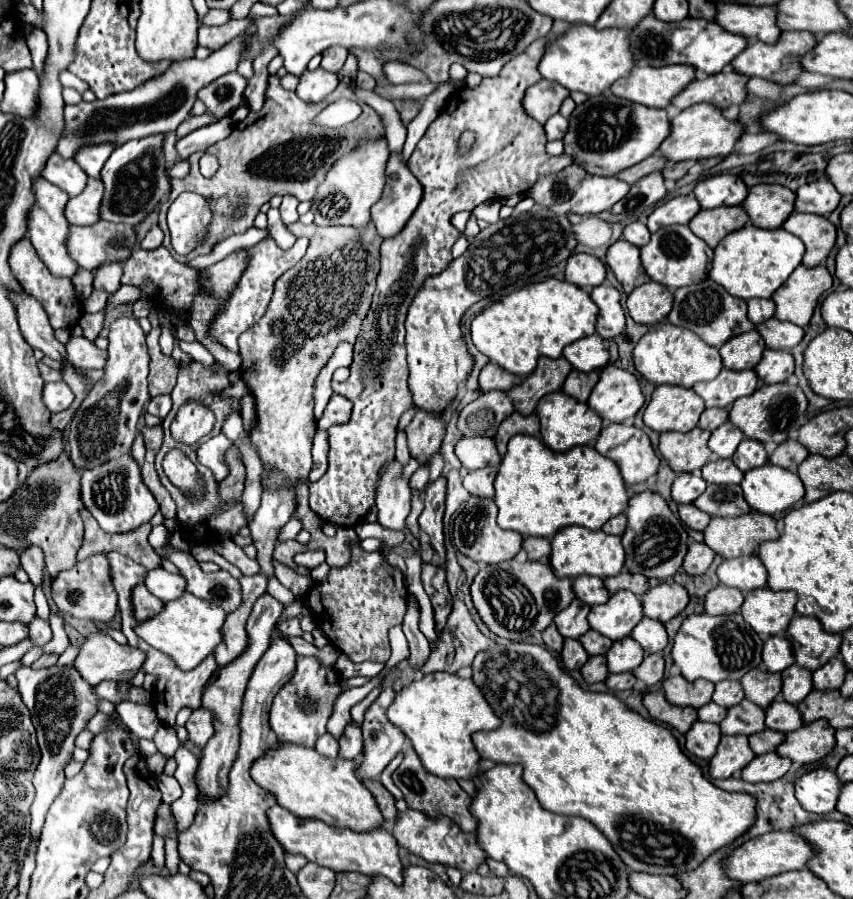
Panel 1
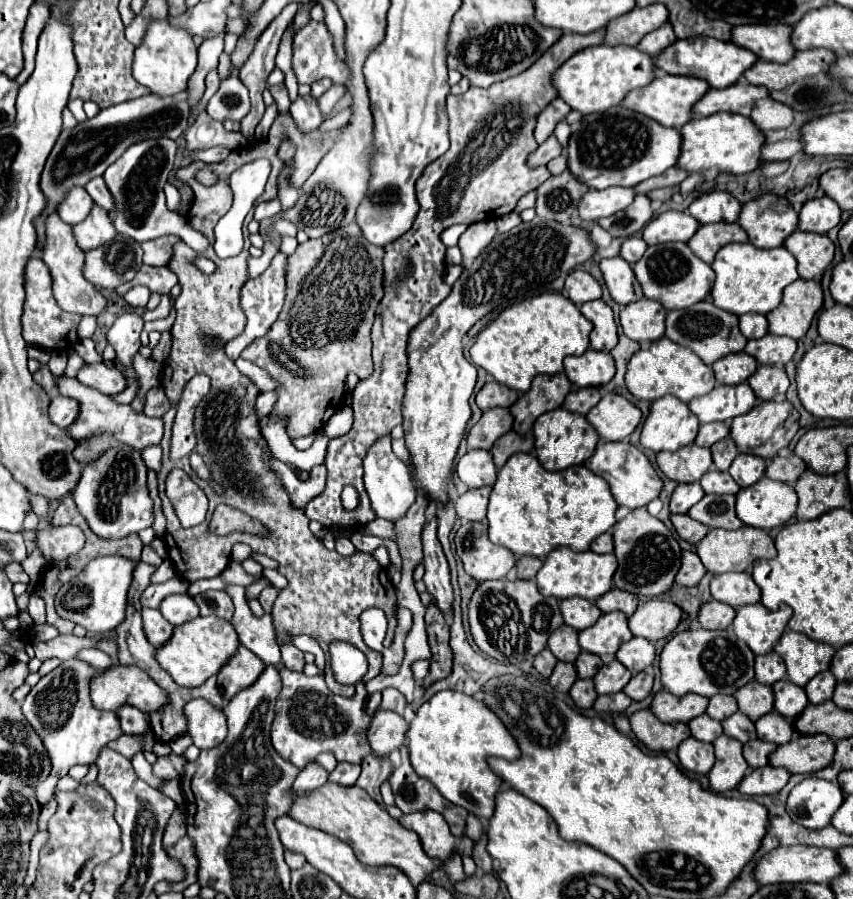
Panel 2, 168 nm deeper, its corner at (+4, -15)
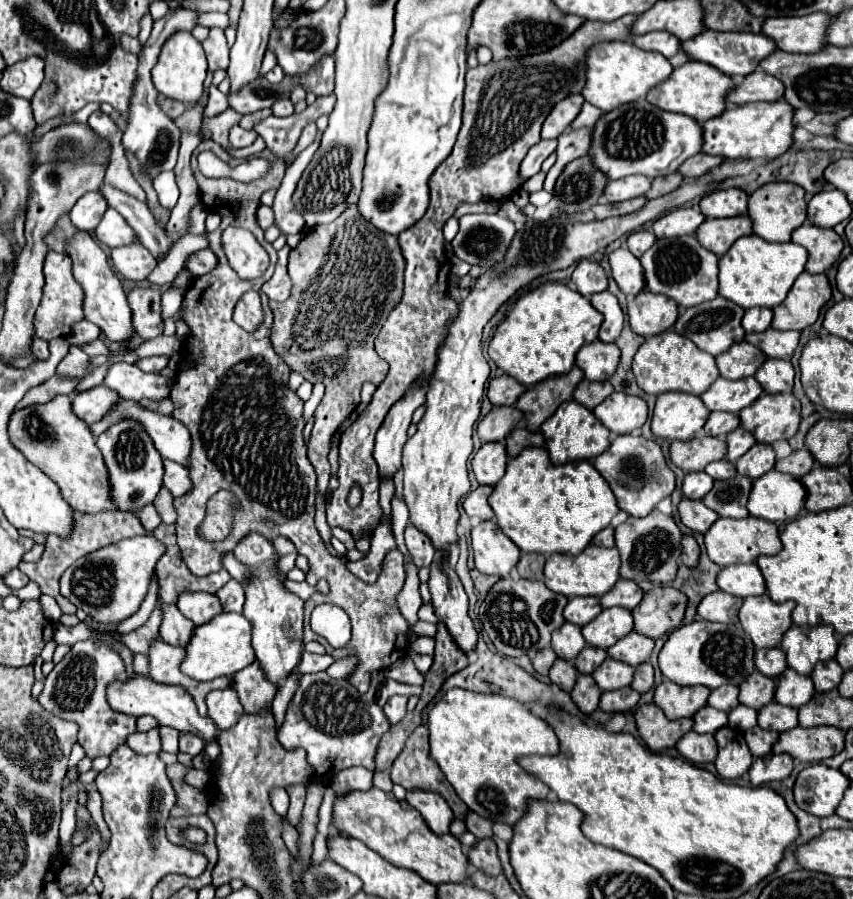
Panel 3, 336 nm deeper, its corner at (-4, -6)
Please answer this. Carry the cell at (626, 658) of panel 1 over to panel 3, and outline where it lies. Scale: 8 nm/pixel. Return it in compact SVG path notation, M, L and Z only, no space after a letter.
M607 658L593 672L593 678L599 684L599 688L607 692L607 690L619 690L619 688L629 686L631 680L633 680L633 674L635 674L633 666L619 662L619 660L613 660L613 658Z

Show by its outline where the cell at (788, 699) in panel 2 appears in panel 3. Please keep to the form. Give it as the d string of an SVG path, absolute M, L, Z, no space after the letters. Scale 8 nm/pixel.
M787 668L779 678L777 678L777 692L775 692L775 702L791 708L801 708L805 706L815 694L813 680L809 676L801 676L795 670Z

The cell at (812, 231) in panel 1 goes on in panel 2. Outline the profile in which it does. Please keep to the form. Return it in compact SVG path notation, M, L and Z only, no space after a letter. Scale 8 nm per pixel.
M793 231L785 239L785 247L795 255L799 263L799 277L821 279L827 265L833 261L835 245L827 235Z

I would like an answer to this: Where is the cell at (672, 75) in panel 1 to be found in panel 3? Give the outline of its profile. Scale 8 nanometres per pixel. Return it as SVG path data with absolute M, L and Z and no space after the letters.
M689 60L683 66L675 68L673 74L665 82L653 86L647 92L647 100L653 106L661 108L661 110L679 112L679 114L691 116L693 120L697 120L697 122L703 124L705 120L715 118L715 116L719 116L725 110L725 94L731 88L733 88L733 82L731 82L729 76L725 76L723 72L719 72L717 68L713 68L711 64Z

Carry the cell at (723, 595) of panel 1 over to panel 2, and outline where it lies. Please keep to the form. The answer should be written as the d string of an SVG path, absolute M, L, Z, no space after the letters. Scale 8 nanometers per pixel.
M707 601L701 605L701 611L699 611L699 625L703 629L727 629L731 627L735 619L735 609L731 605L725 605L721 601Z

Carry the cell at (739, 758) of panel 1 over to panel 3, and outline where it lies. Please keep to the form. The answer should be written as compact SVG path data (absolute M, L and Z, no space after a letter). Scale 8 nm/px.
M725 726L715 732L715 740L719 746L719 754L715 760L715 768L717 768L719 776L727 778L727 780L735 780L735 778L743 776L753 764L753 756L747 748L743 734Z

